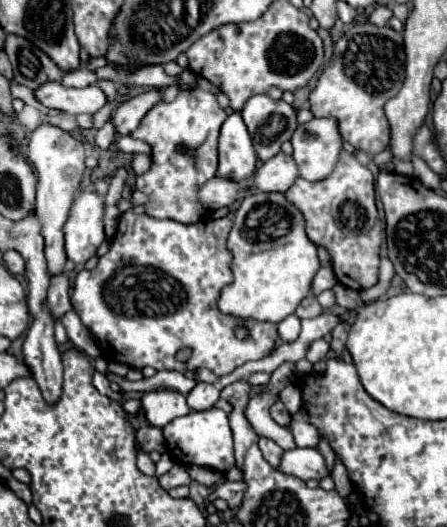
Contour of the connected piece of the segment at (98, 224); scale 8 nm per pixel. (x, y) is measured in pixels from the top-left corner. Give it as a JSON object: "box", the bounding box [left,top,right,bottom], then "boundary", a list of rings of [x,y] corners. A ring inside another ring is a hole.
{"box":[64,191,104,265],"boundary":[[[82,191],[70,209],[64,225],[66,255],[76,265],[84,265],[96,255],[104,233],[104,199],[94,191]]]}

